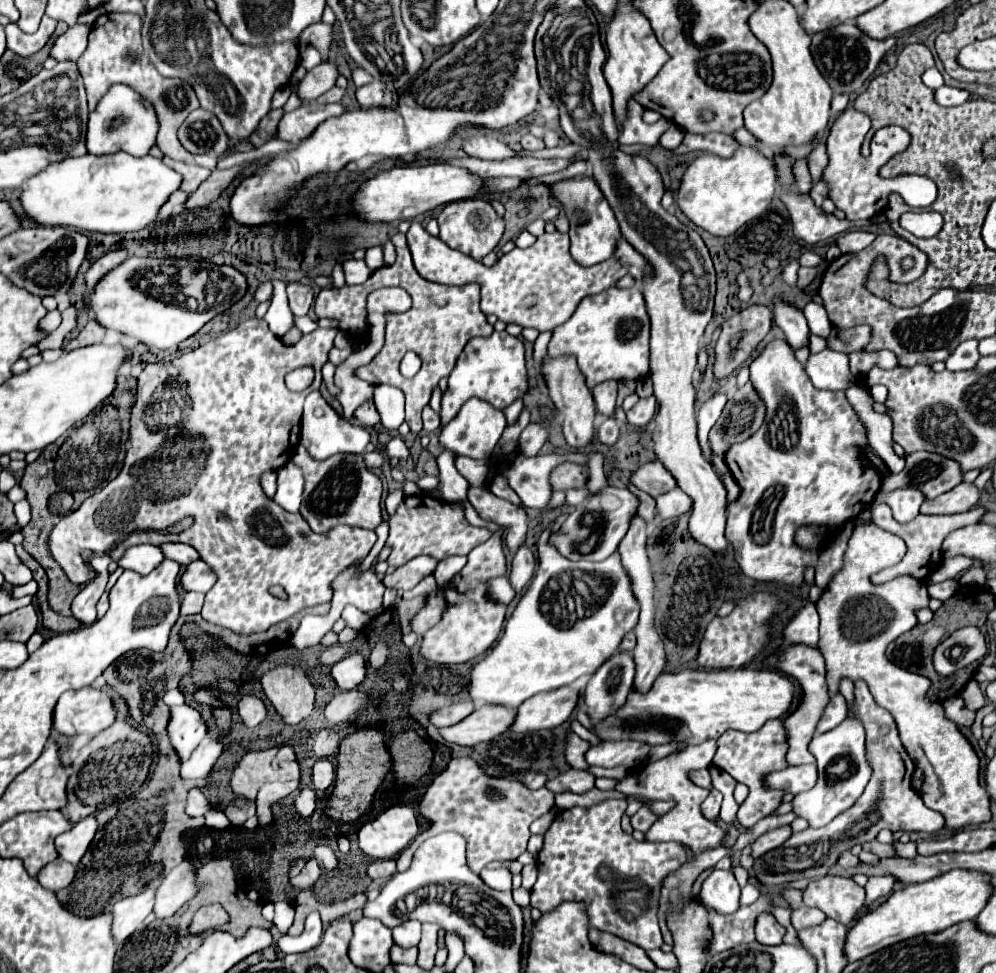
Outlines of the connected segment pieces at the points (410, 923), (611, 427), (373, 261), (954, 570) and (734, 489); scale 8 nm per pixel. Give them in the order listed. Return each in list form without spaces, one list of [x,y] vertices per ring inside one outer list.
[[[407,920],[393,928],[393,940],[401,948],[411,948],[417,946],[421,940],[421,922],[419,920]]]
[[[605,418],[599,428],[597,428],[597,438],[601,444],[605,446],[613,446],[619,438],[619,426],[615,422],[615,418]]]
[[[379,246],[369,248],[367,254],[365,254],[365,262],[367,262],[367,266],[369,266],[371,270],[381,268],[381,266],[383,266],[383,250],[381,250]]]
[[[959,556],[959,558],[947,558],[943,560],[943,564],[935,570],[935,574],[931,574],[925,582],[927,584],[935,584],[935,582],[943,582],[949,578],[955,578],[957,574],[969,570],[973,564],[977,564],[977,560],[967,558],[967,556]]]
[[[727,472],[725,476],[719,476],[721,480],[723,480],[723,484],[725,484],[725,490],[727,490],[727,502],[735,502],[735,498],[739,496],[739,486],[737,486],[737,482],[735,482],[735,478]]]

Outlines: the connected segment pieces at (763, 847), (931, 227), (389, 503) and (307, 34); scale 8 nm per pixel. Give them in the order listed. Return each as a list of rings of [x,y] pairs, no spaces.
[[[781,826],[781,828],[775,828],[775,830],[759,836],[753,842],[753,858],[757,858],[757,856],[761,856],[761,854],[765,854],[765,852],[777,848],[777,846],[781,846],[791,834],[793,834],[791,826]]]
[[[907,212],[900,217],[900,225],[919,238],[930,238],[938,234],[943,226],[943,217],[937,212]]]
[[[398,489],[388,495],[385,500],[385,508],[389,516],[393,515],[396,512],[397,507],[402,502],[404,494],[402,489]]]
[[[317,22],[317,24],[307,26],[307,30],[299,36],[299,40],[313,44],[323,54],[323,60],[327,60],[327,52],[329,52],[329,44],[331,44],[331,30],[333,30],[333,26]]]

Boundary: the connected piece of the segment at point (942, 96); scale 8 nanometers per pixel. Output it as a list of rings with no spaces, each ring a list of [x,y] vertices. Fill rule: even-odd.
[[[941,86],[935,90],[935,100],[941,106],[959,106],[969,100],[969,92],[959,90],[959,88],[951,88],[951,86]]]

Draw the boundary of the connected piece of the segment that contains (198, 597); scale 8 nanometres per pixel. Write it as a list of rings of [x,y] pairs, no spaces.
[[[188,592],[183,597],[180,612],[182,615],[193,615],[201,612],[205,595],[202,593]]]

